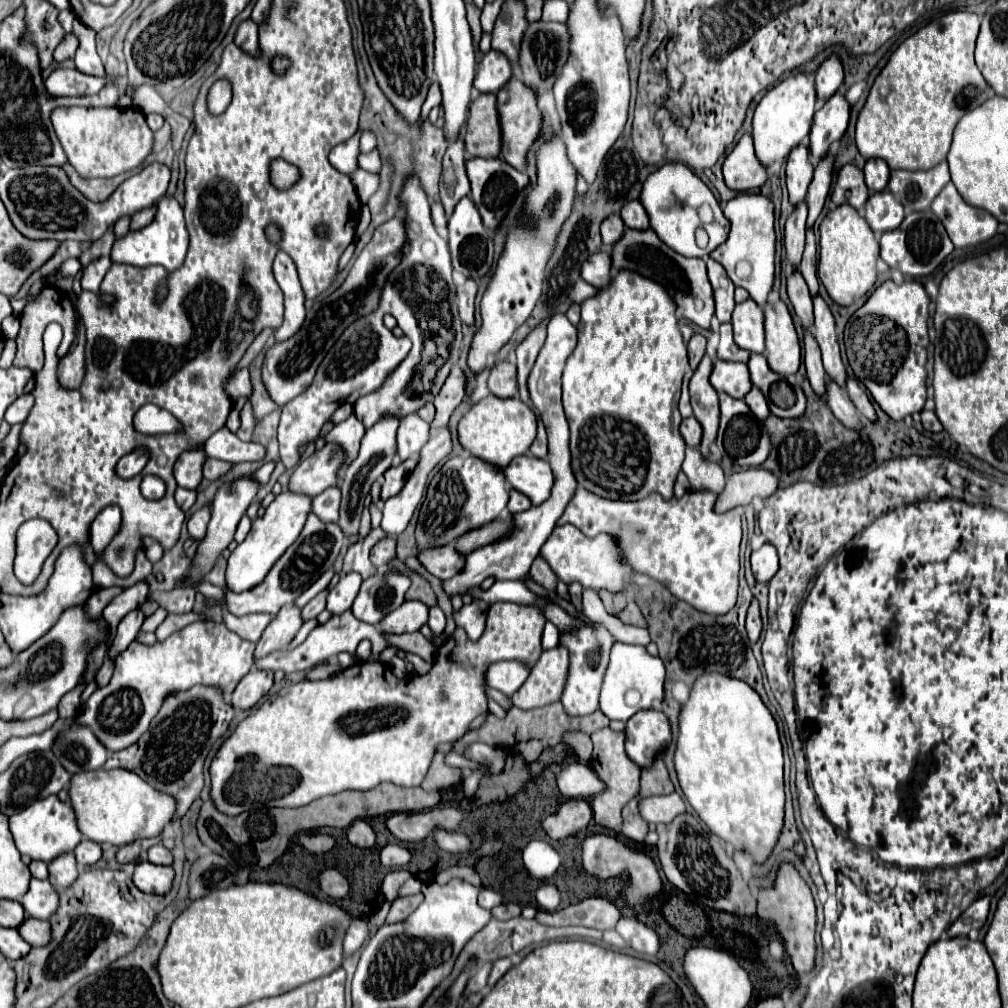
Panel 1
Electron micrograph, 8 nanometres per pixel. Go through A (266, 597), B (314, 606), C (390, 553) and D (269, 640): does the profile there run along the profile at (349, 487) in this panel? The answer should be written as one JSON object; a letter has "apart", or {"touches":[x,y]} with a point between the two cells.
{"A":{"touches":[341,530]},"B":"apart","C":"apart","D":"apart"}

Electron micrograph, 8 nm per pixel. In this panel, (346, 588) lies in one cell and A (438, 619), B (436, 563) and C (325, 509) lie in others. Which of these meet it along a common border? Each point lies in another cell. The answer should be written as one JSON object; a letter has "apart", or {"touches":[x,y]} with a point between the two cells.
{"A":"apart","B":"apart","C":"apart"}

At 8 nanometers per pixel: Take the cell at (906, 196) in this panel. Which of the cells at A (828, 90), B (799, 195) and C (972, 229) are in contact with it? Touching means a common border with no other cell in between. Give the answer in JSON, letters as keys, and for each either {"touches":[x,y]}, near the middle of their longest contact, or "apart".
{"A":"apart","B":"apart","C":{"touches":[940,191]}}

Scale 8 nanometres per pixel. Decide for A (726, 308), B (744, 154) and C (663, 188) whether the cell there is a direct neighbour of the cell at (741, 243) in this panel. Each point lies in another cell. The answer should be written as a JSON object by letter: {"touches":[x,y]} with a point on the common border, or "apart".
{"A":{"touches":[724,269]},"B":{"touches":[747,192]},"C":{"touches":[728,230]}}

